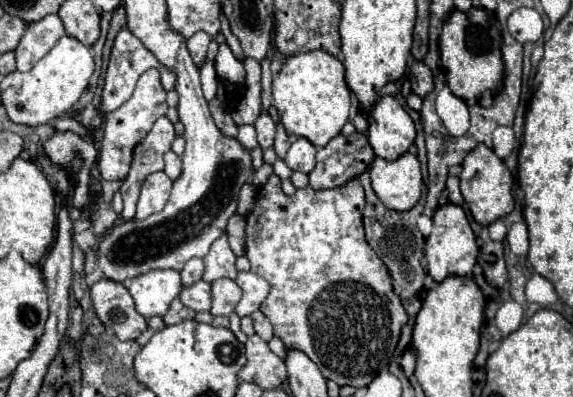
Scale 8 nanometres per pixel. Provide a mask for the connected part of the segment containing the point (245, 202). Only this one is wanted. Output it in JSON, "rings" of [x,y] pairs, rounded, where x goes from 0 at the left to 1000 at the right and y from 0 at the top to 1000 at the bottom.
{"rings":[[[428,463],[428,469],[421,474],[421,489],[417,489],[414,534],[417,534],[421,544],[431,544],[442,519],[445,519],[445,474],[442,474],[438,463]]]}

